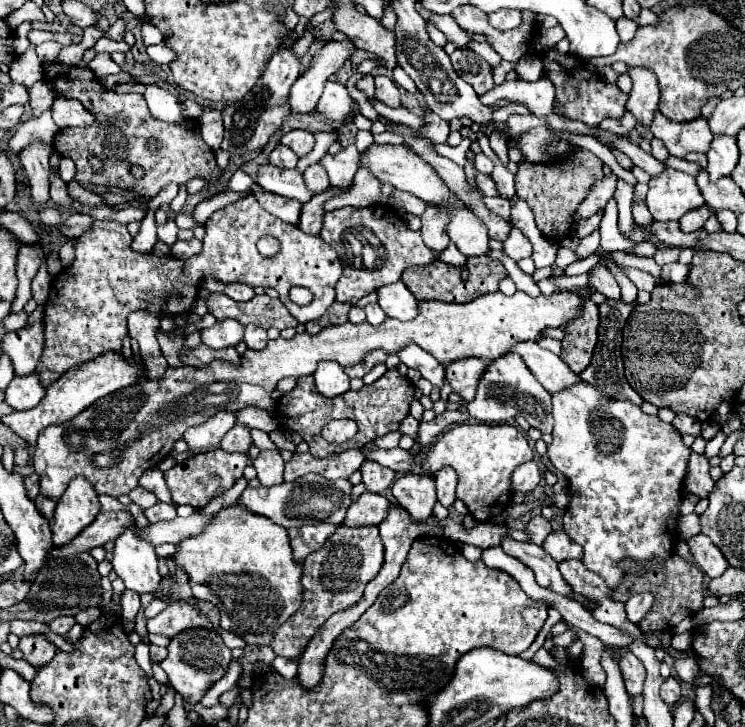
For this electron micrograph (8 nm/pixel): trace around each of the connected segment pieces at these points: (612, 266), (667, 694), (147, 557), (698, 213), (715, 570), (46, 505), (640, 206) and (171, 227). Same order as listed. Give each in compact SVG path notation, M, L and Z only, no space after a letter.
M607 262L607 268L611 270L611 274L617 278L619 286L621 286L621 300L627 302L627 304L635 302L637 300L637 288L635 288L635 284L619 270L619 266L615 262Z
M673 676L667 678L667 680L661 684L661 698L663 698L663 702L665 702L667 706L673 706L673 704L679 702L679 698L681 698L681 686L679 686L679 682L675 682Z
M125 530L115 540L111 562L127 590L137 592L139 596L157 592L161 582L157 572L157 554L149 542L139 540L131 530Z
M699 206L699 208L695 208L695 210L689 210L689 212L683 214L683 218L679 220L681 230L683 230L683 232L695 232L695 230L703 228L705 220L709 218L709 214L711 214L711 212L707 210L707 206Z
M695 534L693 538L687 540L689 550L693 554L695 564L709 576L709 578L719 578L727 568L727 560L721 554L721 550L711 542L709 536L705 534Z
M37 496L35 498L35 504L37 504L37 508L39 508L39 512L47 518L47 520L51 520L53 518L53 510L55 510L55 504L57 502L53 502L51 498L47 498L47 496Z
M633 200L632 204L633 218L637 224L647 224L647 222L653 222L651 218L651 212L647 210L647 204L645 200Z
M169 219L163 225L157 225L157 237L159 240L166 243L168 246L172 246L177 240L177 234L179 228L175 224L173 219Z

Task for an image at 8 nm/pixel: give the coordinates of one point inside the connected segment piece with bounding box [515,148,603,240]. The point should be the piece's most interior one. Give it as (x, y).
(554, 191)

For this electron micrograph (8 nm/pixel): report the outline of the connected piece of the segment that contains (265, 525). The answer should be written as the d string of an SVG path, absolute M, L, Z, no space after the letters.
M239 504L221 508L221 510L215 514L215 520L213 520L211 524L207 524L201 534L189 536L189 538L181 540L181 542L175 546L173 562L175 562L177 566L181 566L181 568L185 570L185 574L189 576L189 584L191 584L193 596L195 596L197 600L207 600L207 602L211 602L211 604L215 604L215 606L219 608L219 612L221 612L221 628L227 630L227 632L231 632L231 634L241 636L247 644L269 644L269 642L271 642L271 634L275 634L275 630L277 630L291 614L295 614L295 612L299 610L301 600L303 600L303 598L301 598L301 586L299 586L303 568L301 568L301 564L295 564L293 558L291 558L291 546L289 546L287 530L285 530L283 526L279 526L279 524L275 524L275 522L271 522L271 520L259 516L259 514L251 514L249 510L245 510L245 508L239 506Z

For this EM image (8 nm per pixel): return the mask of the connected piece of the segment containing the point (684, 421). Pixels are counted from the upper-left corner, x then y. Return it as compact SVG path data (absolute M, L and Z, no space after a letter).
M677 414L675 420L673 420L673 426L681 434L693 434L693 436L699 436L701 434L701 422L697 422L695 418L691 418L687 414Z

